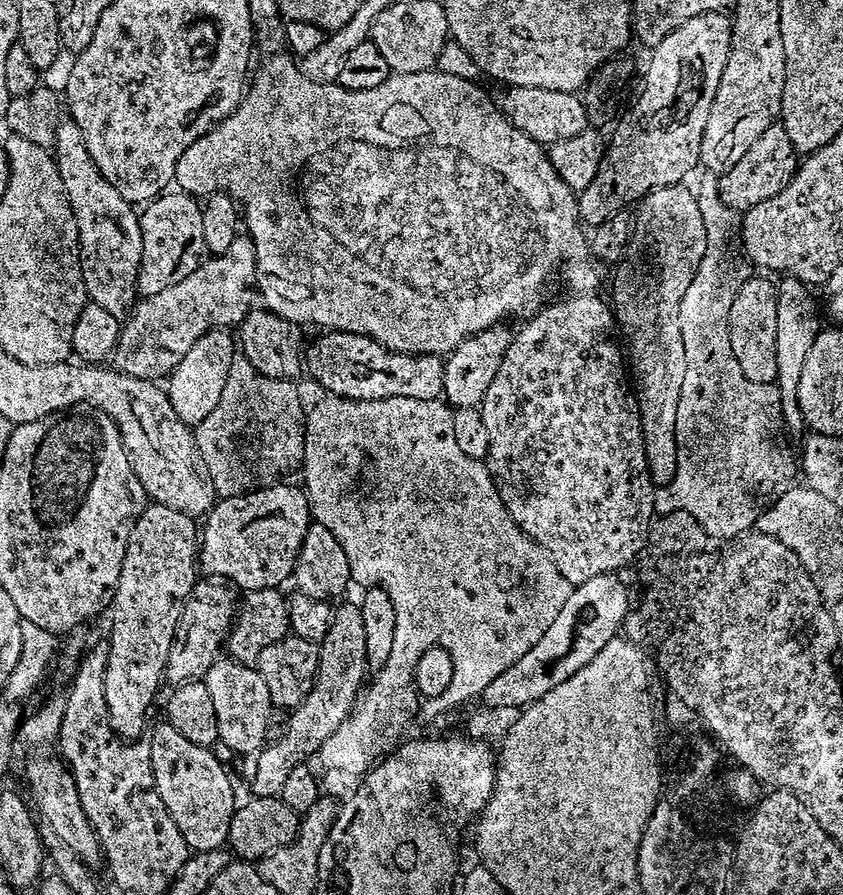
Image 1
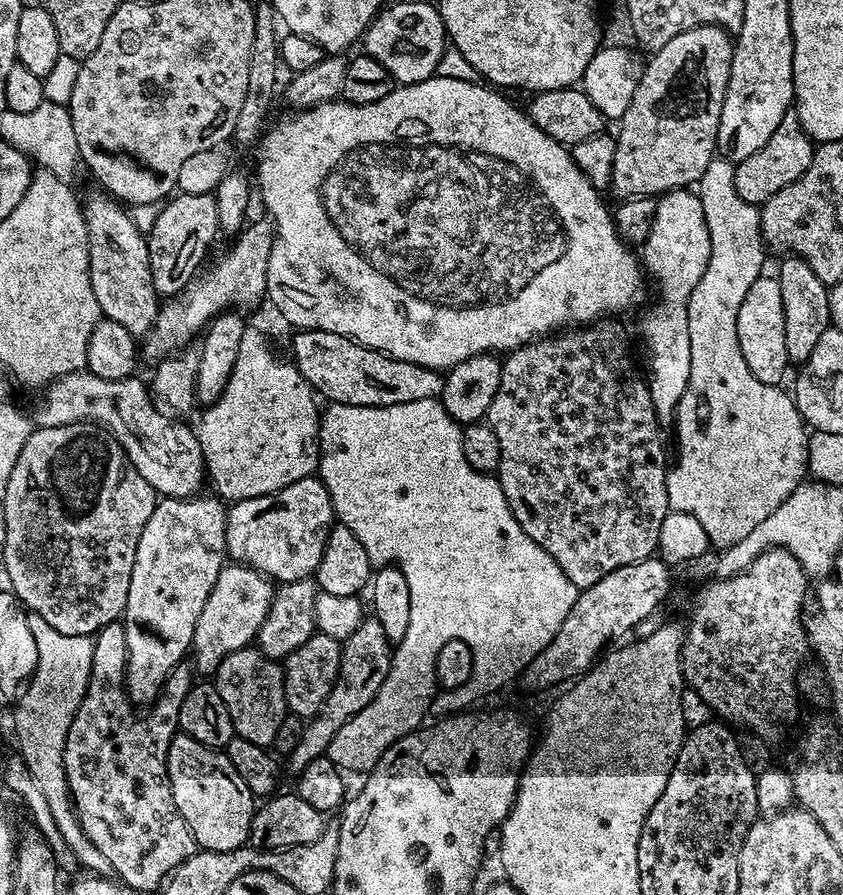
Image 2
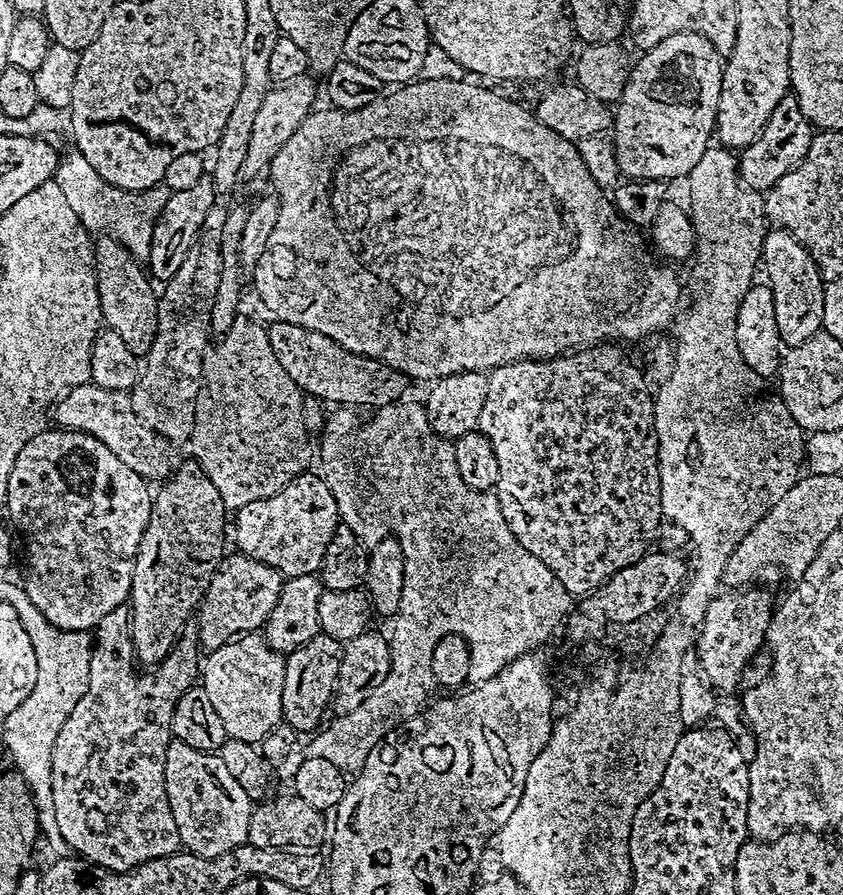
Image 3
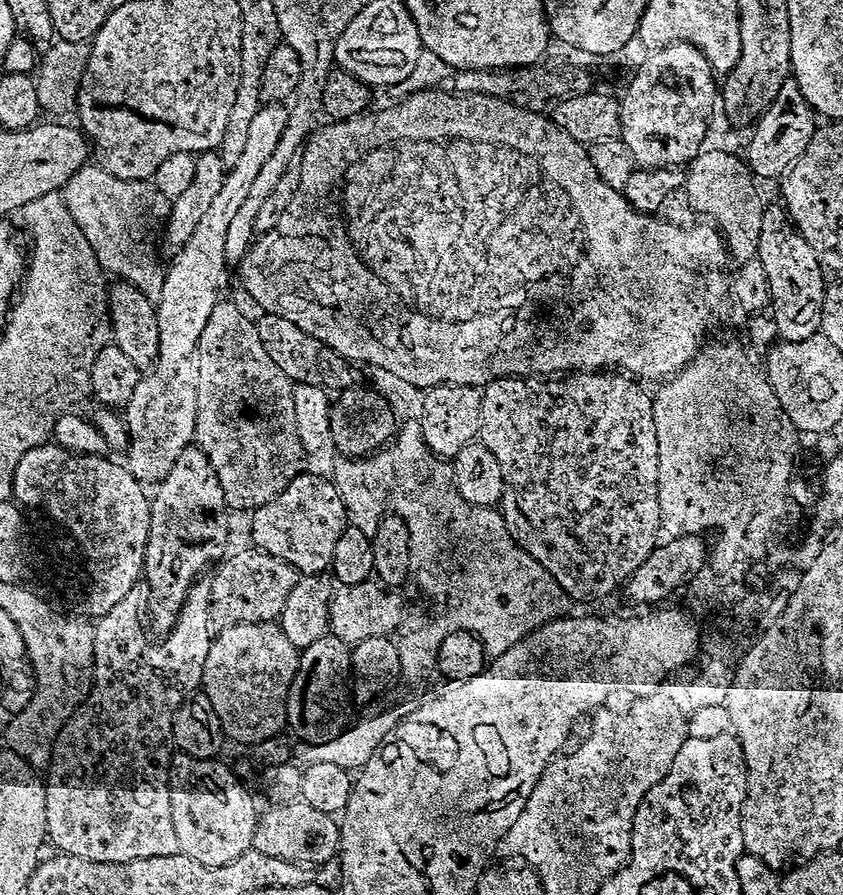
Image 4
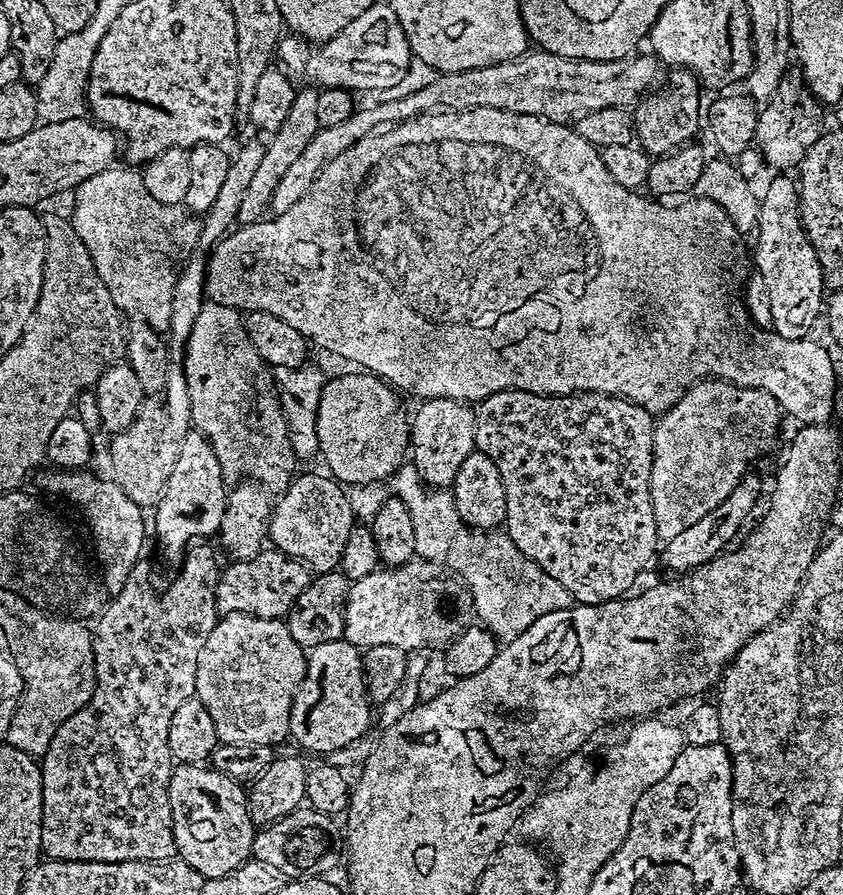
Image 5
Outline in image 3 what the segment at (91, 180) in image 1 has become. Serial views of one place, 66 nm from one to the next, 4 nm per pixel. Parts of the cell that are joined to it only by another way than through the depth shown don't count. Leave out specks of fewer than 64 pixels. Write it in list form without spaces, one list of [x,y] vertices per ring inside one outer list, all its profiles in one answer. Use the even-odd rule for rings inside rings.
[[[97,233],[91,241],[94,288],[105,325],[118,330],[118,334],[137,350],[149,349],[158,336],[161,297],[152,284],[147,263],[136,257],[118,234]]]

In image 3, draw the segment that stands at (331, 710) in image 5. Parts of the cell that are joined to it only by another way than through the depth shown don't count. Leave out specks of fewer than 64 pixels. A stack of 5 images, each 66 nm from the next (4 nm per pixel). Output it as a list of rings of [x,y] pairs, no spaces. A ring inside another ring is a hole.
[[[317,638],[291,654],[286,664],[284,715],[297,730],[312,728],[325,719],[332,696],[344,669],[344,645],[327,638]]]

